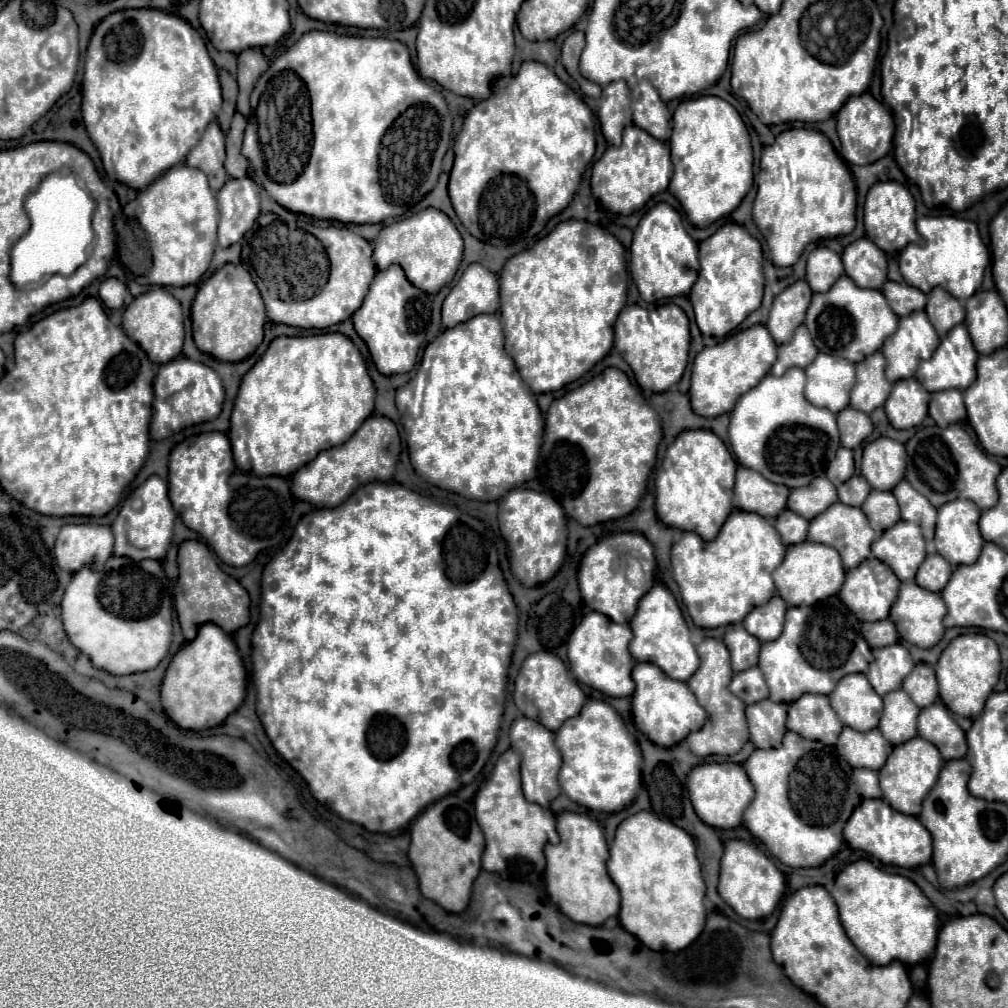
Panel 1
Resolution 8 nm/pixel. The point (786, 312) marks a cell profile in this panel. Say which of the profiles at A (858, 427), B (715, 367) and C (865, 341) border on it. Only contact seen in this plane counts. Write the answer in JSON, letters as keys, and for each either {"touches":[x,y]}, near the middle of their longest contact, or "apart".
{"A":"apart","B":{"touches":[770,335]},"C":{"touches":[807,308]}}

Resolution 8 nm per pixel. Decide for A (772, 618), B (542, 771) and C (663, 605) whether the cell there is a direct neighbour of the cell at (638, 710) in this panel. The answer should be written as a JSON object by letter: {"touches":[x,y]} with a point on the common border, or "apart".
{"A":"apart","B":"apart","C":{"touches":[661,670]}}

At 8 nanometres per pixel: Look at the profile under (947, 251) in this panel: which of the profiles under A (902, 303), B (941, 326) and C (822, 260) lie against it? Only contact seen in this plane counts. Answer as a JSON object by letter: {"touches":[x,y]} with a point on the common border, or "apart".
{"A":{"touches":[915,287]},"B":{"touches":[947,291]},"C":"apart"}

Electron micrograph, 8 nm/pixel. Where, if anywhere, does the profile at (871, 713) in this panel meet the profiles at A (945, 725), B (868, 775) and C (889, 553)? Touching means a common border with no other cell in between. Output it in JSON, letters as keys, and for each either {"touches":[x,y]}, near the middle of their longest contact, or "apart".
{"A":"apart","B":"apart","C":"apart"}

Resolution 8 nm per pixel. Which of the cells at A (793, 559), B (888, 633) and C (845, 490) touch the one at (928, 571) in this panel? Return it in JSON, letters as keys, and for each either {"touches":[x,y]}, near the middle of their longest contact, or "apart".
{"A":"apart","B":"apart","C":"apart"}

